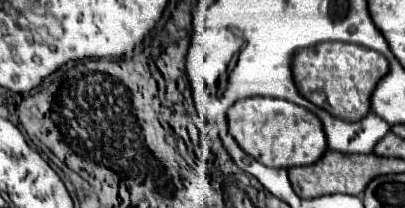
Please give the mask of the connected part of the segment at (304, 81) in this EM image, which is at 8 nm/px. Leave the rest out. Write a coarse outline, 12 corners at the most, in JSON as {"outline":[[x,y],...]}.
{"outline":[[321,43],[293,59],[299,93],[345,121],[371,111],[381,53]]}

